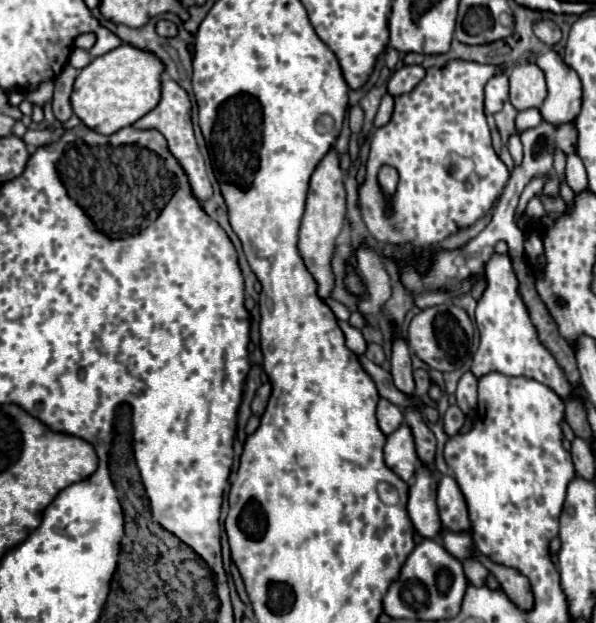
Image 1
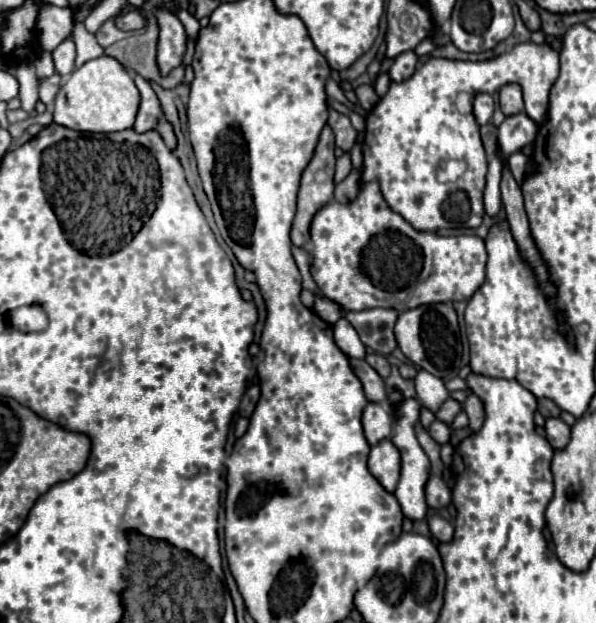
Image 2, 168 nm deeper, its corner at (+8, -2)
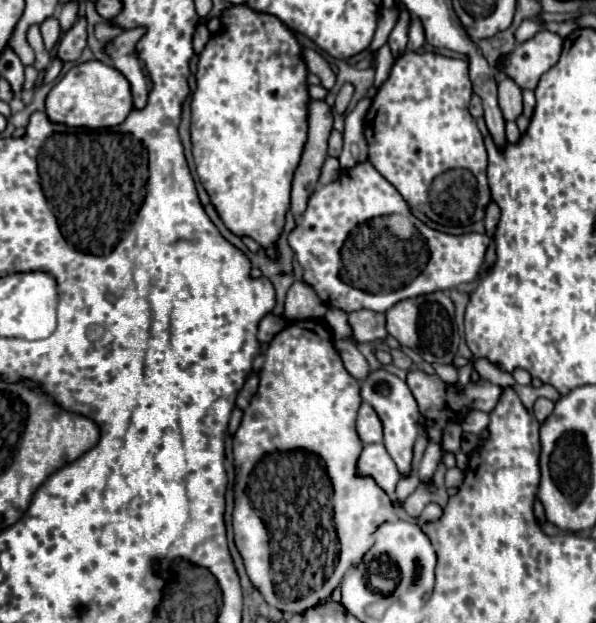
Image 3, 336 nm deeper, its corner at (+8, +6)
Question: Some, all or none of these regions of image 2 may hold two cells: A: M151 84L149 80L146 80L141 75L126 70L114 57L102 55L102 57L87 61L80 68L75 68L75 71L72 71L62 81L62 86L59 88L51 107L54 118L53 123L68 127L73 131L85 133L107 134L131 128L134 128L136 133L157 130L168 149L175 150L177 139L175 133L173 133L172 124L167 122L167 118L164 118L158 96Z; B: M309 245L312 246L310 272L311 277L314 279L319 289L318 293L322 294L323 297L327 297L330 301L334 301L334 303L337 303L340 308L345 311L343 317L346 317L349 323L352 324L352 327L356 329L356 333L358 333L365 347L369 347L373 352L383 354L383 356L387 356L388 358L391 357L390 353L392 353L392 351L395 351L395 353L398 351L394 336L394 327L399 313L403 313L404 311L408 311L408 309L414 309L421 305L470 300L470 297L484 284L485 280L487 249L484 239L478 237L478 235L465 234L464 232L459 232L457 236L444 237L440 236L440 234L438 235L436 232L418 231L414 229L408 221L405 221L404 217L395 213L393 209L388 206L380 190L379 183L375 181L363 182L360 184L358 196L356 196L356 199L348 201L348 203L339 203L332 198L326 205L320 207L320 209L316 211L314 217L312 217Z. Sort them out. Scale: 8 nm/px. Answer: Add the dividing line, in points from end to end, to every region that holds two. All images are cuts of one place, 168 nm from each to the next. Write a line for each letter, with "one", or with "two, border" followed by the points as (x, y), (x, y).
A: two, border (133, 73), (132, 80), (139, 93), (139, 104), (133, 127)
B: two, border (345, 312), (377, 306), (394, 308), (399, 312)

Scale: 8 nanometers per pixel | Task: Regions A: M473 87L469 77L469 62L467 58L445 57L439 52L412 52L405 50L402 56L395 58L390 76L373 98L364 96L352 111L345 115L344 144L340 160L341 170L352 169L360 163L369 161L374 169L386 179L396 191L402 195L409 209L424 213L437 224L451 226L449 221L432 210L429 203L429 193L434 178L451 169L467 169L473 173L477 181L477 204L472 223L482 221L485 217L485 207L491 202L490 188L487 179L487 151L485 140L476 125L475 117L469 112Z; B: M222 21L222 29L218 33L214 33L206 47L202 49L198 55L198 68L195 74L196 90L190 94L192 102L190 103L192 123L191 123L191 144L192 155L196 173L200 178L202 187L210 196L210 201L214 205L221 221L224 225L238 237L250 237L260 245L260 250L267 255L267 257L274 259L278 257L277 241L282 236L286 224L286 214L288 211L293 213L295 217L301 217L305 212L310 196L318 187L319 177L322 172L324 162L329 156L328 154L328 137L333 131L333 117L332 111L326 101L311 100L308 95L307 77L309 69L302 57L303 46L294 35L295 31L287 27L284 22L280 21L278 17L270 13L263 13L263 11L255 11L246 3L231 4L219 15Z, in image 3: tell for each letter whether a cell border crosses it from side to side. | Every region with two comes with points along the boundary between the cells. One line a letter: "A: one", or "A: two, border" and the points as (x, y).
A: two, border (371, 98), (363, 120), (363, 137), (366, 144), (367, 160)
B: two, border (310, 99), (307, 107), (307, 138), (299, 162), (292, 175), (289, 210)

